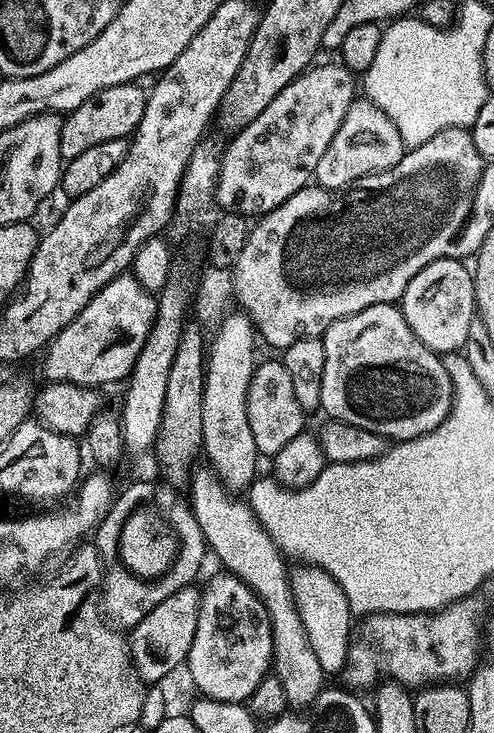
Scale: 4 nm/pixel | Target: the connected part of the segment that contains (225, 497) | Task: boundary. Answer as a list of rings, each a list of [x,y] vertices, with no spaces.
[[[197,467],[193,471],[192,479],[186,485],[186,496],[190,501],[194,518],[202,528],[211,555],[216,555],[224,563],[225,573],[246,582],[246,586],[250,586],[250,590],[254,590],[256,597],[266,606],[272,631],[272,668],[282,682],[282,690],[286,690],[289,705],[296,710],[307,709],[309,704],[316,701],[318,694],[324,691],[326,674],[322,670],[322,662],[318,662],[318,654],[314,654],[314,646],[310,646],[310,638],[306,636],[306,626],[302,626],[302,614],[298,614],[298,606],[294,602],[292,593],[290,568],[289,565],[284,565],[285,553],[280,551],[280,547],[272,541],[268,531],[260,525],[247,499],[233,494],[211,467]]]

